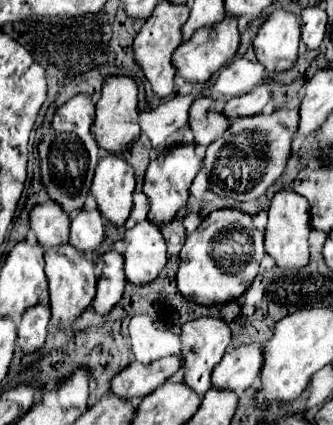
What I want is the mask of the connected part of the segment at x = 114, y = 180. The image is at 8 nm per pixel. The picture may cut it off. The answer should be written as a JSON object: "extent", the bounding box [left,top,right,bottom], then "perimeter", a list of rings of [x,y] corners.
{"extent":[90,155,134,225],"perimeter":[[[106,155],[100,159],[90,193],[94,195],[98,211],[106,221],[114,225],[126,223],[134,205],[134,185],[132,167],[128,167],[124,159],[116,159],[116,155]]]}

